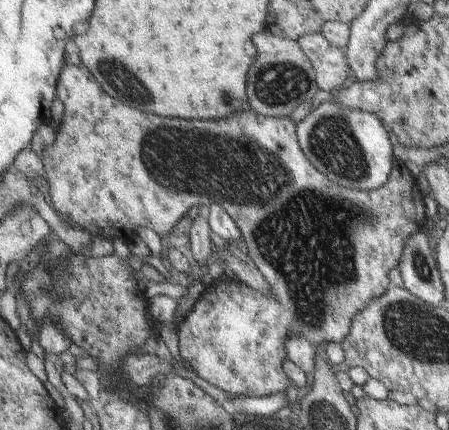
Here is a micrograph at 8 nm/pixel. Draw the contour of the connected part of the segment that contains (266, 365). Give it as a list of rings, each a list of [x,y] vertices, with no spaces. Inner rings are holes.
[[[74,64],[68,66],[68,70],[64,70],[64,82],[60,82],[60,100],[64,106],[64,117],[58,125],[57,139],[51,147],[46,148],[41,158],[48,178],[48,198],[58,214],[64,217],[68,223],[82,226],[92,236],[98,234],[109,240],[118,237],[130,244],[136,236],[135,230],[138,227],[152,229],[158,236],[164,236],[182,218],[182,214],[188,208],[198,207],[198,204],[202,204],[202,209],[205,210],[209,204],[214,203],[221,206],[239,228],[250,258],[248,261],[253,262],[262,273],[276,300],[262,296],[258,291],[244,285],[236,277],[224,275],[215,280],[212,286],[203,290],[191,311],[183,318],[183,324],[181,323],[177,331],[177,348],[182,362],[184,362],[183,365],[222,392],[245,395],[246,397],[263,397],[284,391],[288,386],[288,378],[281,367],[281,362],[286,359],[283,340],[290,333],[296,333],[304,337],[313,347],[318,346],[321,342],[341,343],[349,333],[353,317],[373,299],[380,297],[388,290],[388,272],[398,264],[398,260],[401,260],[405,243],[409,238],[412,238],[414,232],[418,230],[418,226],[425,224],[422,196],[416,192],[414,180],[408,174],[408,170],[404,168],[404,172],[402,172],[398,168],[399,161],[391,169],[387,181],[378,189],[371,191],[345,189],[325,177],[308,160],[297,142],[296,124],[289,116],[267,117],[256,114],[252,110],[242,110],[242,112],[236,111],[224,120],[160,118],[160,116],[154,116],[154,114],[148,114],[139,108],[132,107],[129,103],[120,102],[120,99],[109,95],[102,86],[98,86],[98,82],[90,70],[82,70],[80,66],[74,66]]]

